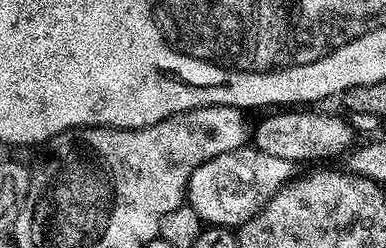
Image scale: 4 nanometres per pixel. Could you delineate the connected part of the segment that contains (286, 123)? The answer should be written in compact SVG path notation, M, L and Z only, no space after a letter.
M279 109L276 115L267 115L263 120L260 121L259 124L254 124L253 127L253 145L258 151L261 153L270 153L273 157L281 157L281 161L289 161L292 165L299 165L299 163L311 163L307 165L315 165L318 159L335 159L338 155L346 156L348 152L352 150L356 146L357 140L355 140L355 131L350 127L349 124L346 123L345 120L342 119L339 115L326 115L323 111L315 111L319 109Z

